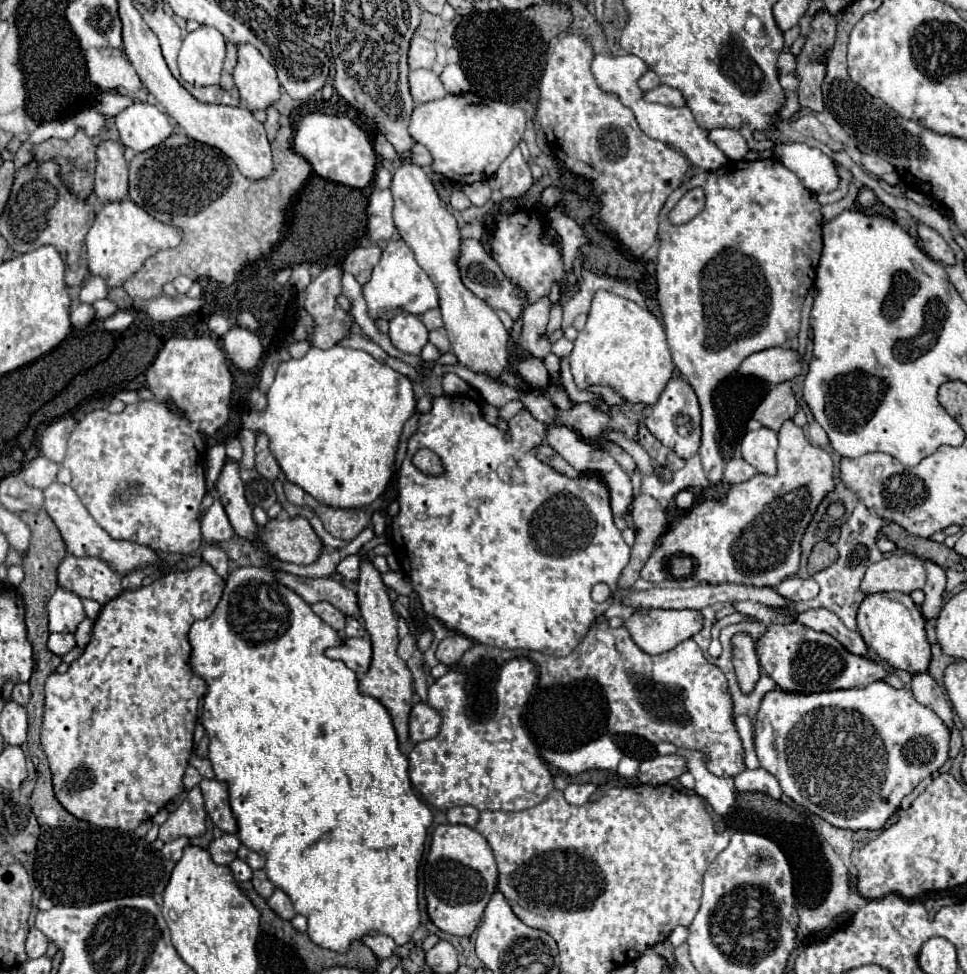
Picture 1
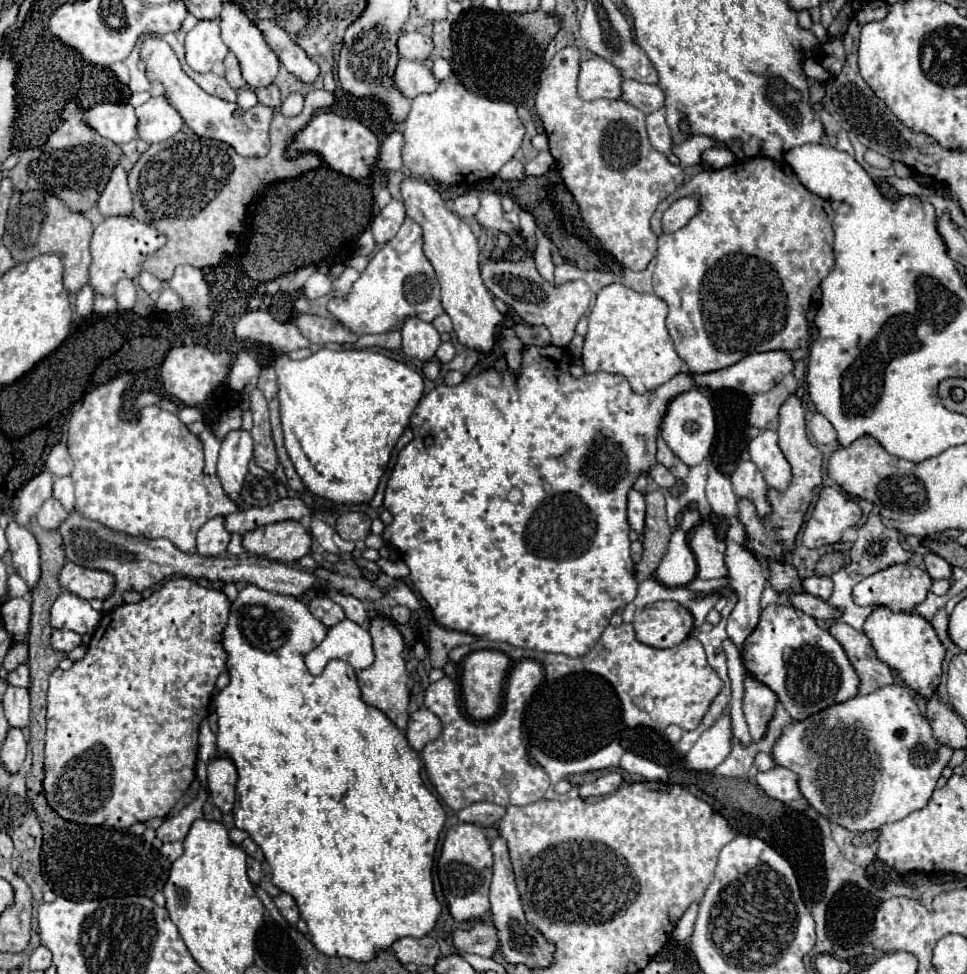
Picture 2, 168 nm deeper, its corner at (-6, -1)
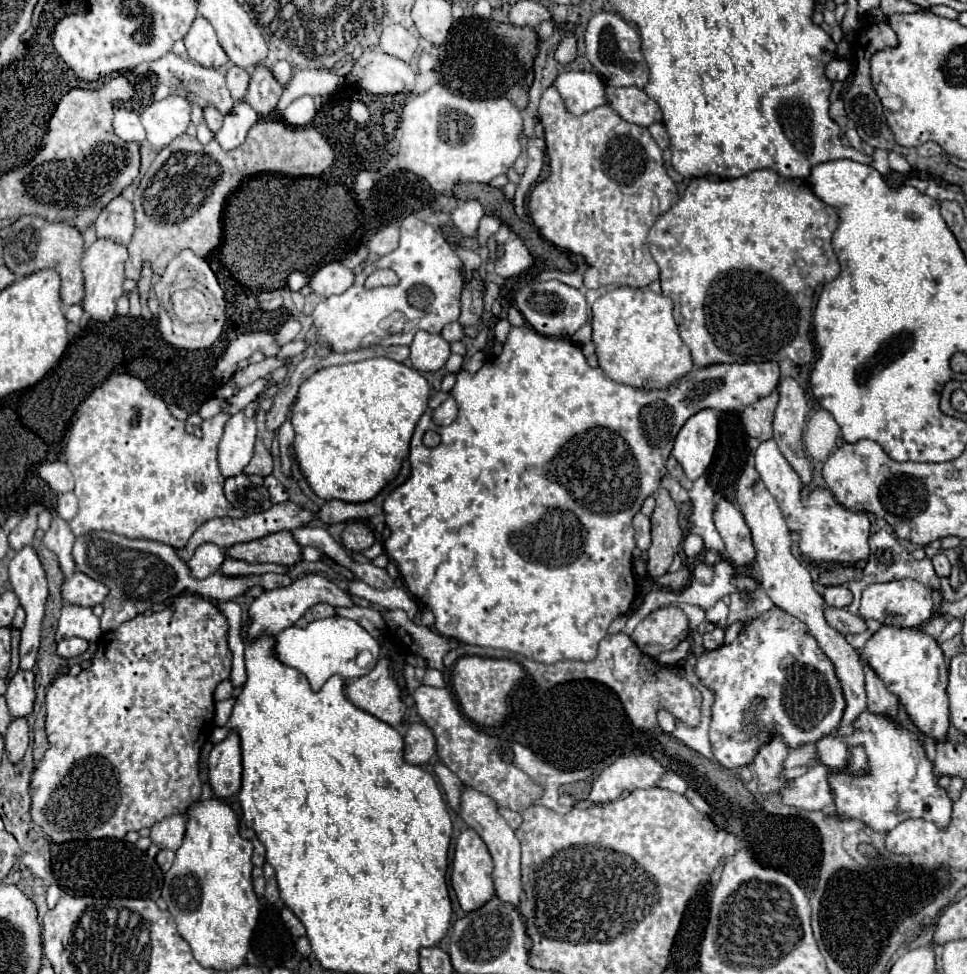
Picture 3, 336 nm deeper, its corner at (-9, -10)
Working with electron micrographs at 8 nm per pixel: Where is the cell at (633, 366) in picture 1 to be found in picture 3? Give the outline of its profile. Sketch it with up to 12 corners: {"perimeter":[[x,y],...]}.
{"perimeter":[[618,287],[592,303],[612,381],[668,389],[694,367],[664,295]]}

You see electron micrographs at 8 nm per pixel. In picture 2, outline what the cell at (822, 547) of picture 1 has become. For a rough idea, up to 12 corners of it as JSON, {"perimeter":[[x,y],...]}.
{"perimeter":[[829,552],[819,560],[815,572],[831,576],[845,568],[849,558]]}

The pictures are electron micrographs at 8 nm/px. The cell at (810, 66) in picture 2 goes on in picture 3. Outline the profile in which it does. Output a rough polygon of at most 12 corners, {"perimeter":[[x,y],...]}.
{"perimeter":[[834,59],[826,65],[830,81],[846,79],[846,61]]}

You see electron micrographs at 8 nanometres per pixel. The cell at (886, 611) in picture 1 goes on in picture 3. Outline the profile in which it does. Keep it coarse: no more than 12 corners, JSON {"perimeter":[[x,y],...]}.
{"perimeter":[[882,625],[862,657],[914,725],[948,733],[948,667],[920,629]]}

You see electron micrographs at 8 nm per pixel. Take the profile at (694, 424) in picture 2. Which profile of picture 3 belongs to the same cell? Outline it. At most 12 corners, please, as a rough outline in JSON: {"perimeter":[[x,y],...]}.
{"perimeter":[[702,409],[678,431],[672,455],[690,481],[718,443],[718,413]]}

